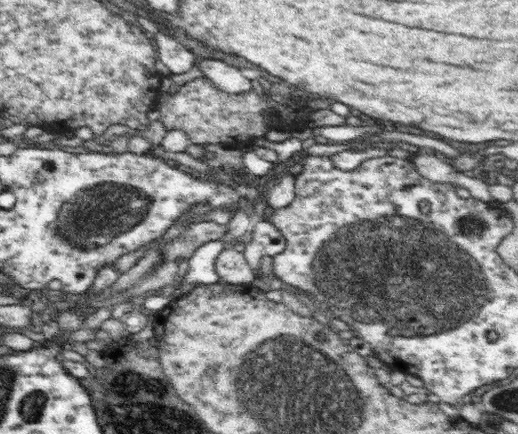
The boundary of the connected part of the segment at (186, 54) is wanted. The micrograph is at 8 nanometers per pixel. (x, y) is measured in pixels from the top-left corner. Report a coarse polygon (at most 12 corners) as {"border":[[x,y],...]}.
{"border":[[173,36],[152,38],[158,59],[172,75],[189,71],[199,59]]}

